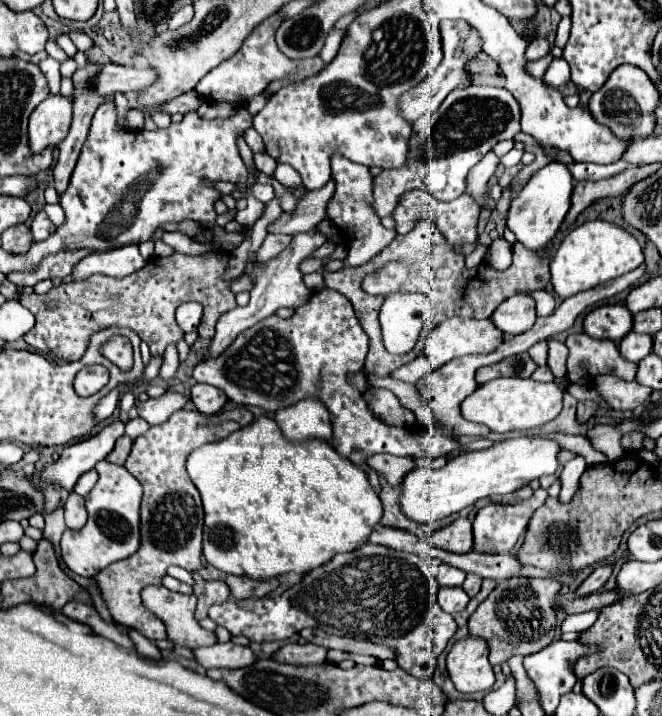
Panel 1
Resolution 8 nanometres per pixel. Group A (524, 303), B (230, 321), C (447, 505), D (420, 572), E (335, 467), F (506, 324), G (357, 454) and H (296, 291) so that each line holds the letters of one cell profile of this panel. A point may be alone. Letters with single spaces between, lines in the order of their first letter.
A F
B H
C
D
E
G

